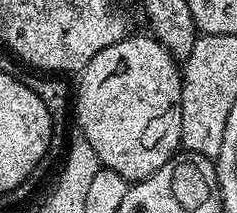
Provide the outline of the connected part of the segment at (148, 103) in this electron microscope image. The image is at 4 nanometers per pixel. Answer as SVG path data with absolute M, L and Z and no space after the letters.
M144 33L121 38L115 44L103 48L80 71L81 83L75 86L75 118L80 137L95 148L98 163L111 172L119 172L132 184L147 180L163 164L173 159L174 154L182 149L181 125L183 112L181 111L181 76L182 67L178 59L169 55L169 50L161 42Z

